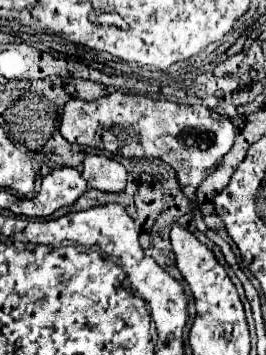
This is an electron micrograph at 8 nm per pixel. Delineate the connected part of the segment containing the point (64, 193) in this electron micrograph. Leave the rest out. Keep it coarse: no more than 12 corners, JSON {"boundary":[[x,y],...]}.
{"boundary":[[77,168],[43,178],[39,194],[23,198],[19,214],[47,218],[87,190]]}

